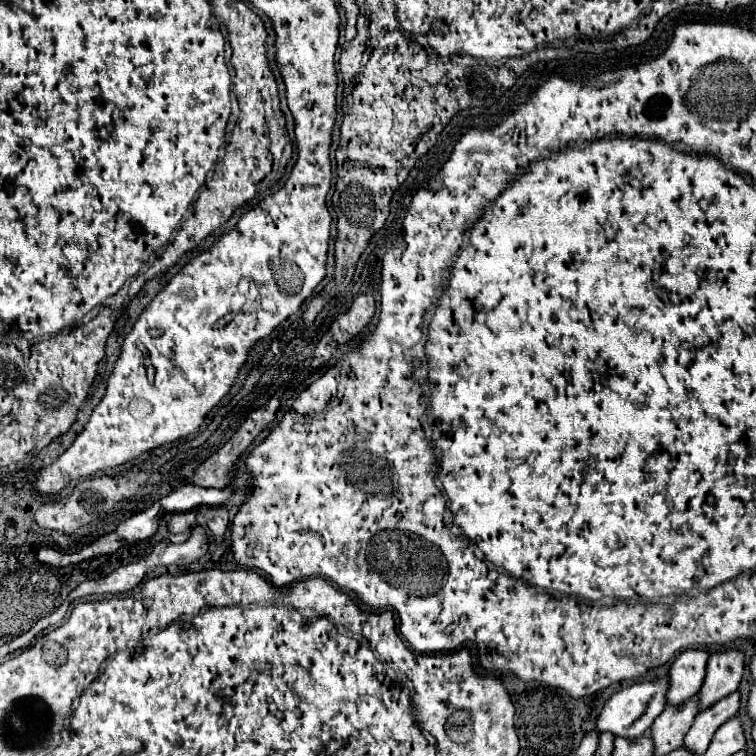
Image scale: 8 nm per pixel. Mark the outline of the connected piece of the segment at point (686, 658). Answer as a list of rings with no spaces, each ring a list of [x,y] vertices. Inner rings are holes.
[[[684,650],[670,668],[670,690],[668,704],[682,704],[690,696],[700,690],[700,682],[704,682],[704,670],[710,654],[708,650]]]

